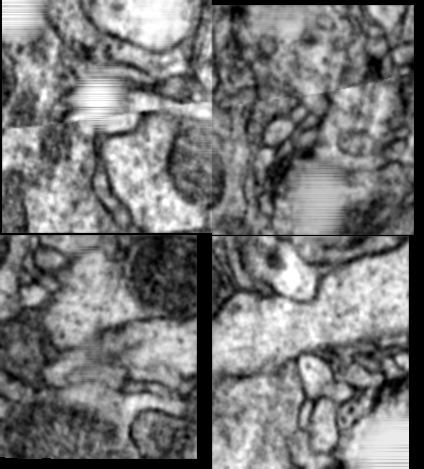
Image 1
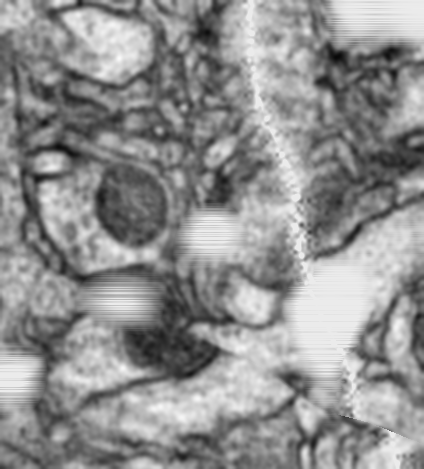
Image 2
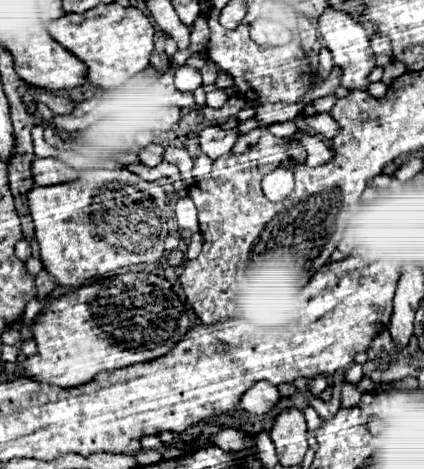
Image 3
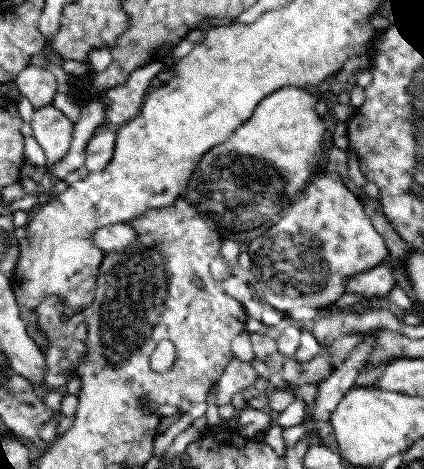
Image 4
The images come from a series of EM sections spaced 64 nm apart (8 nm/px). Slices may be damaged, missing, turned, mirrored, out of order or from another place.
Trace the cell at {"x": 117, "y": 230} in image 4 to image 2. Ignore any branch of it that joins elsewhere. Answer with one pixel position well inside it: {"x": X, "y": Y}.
{"x": 250, "y": 303}

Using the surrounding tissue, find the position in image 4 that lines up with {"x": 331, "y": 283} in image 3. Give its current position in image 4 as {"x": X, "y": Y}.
{"x": 78, "y": 288}

